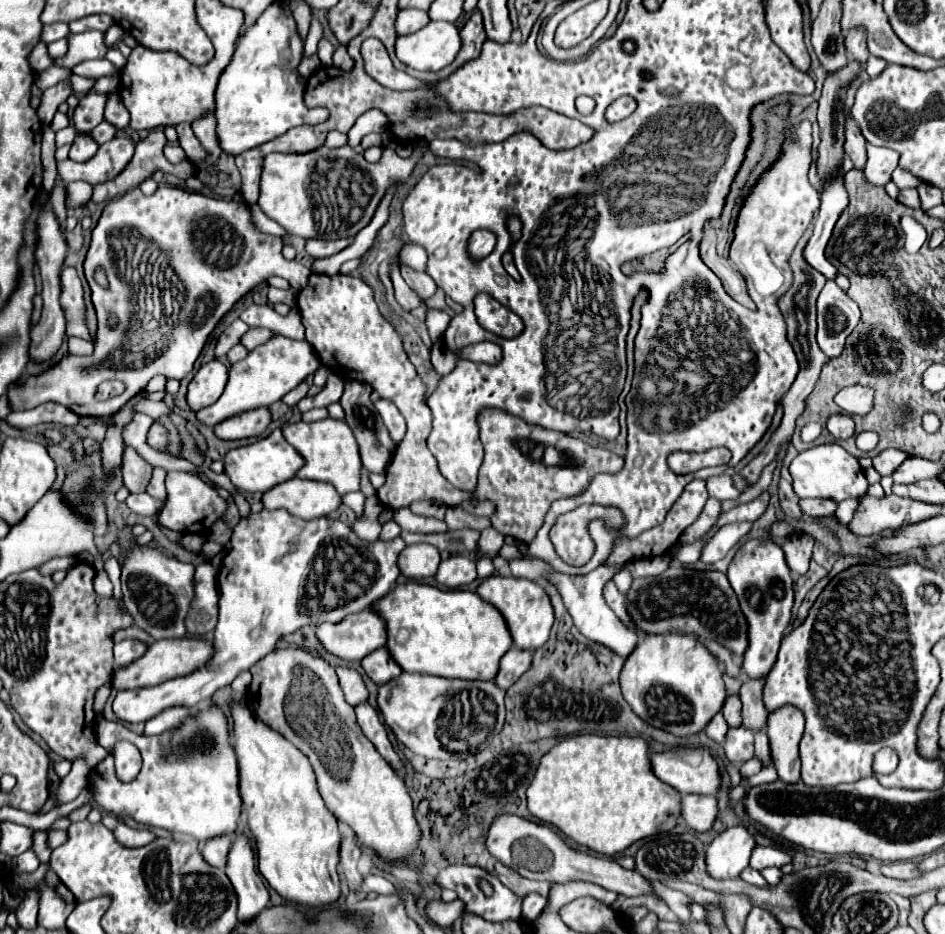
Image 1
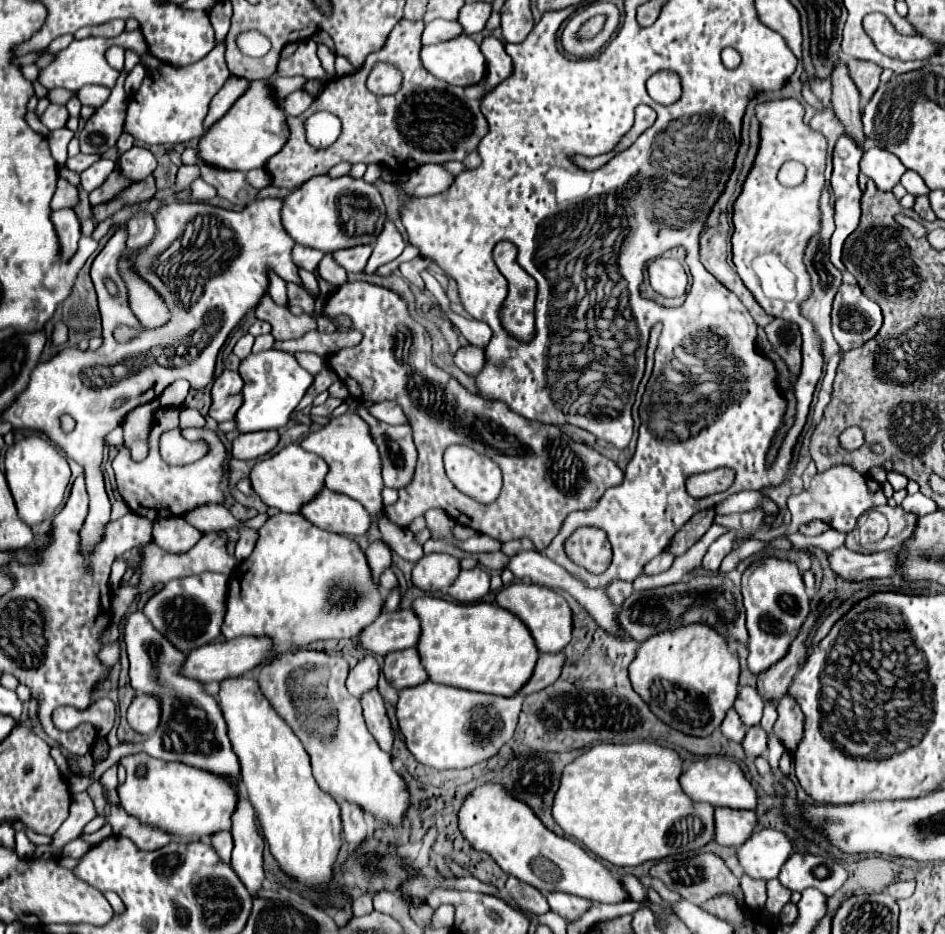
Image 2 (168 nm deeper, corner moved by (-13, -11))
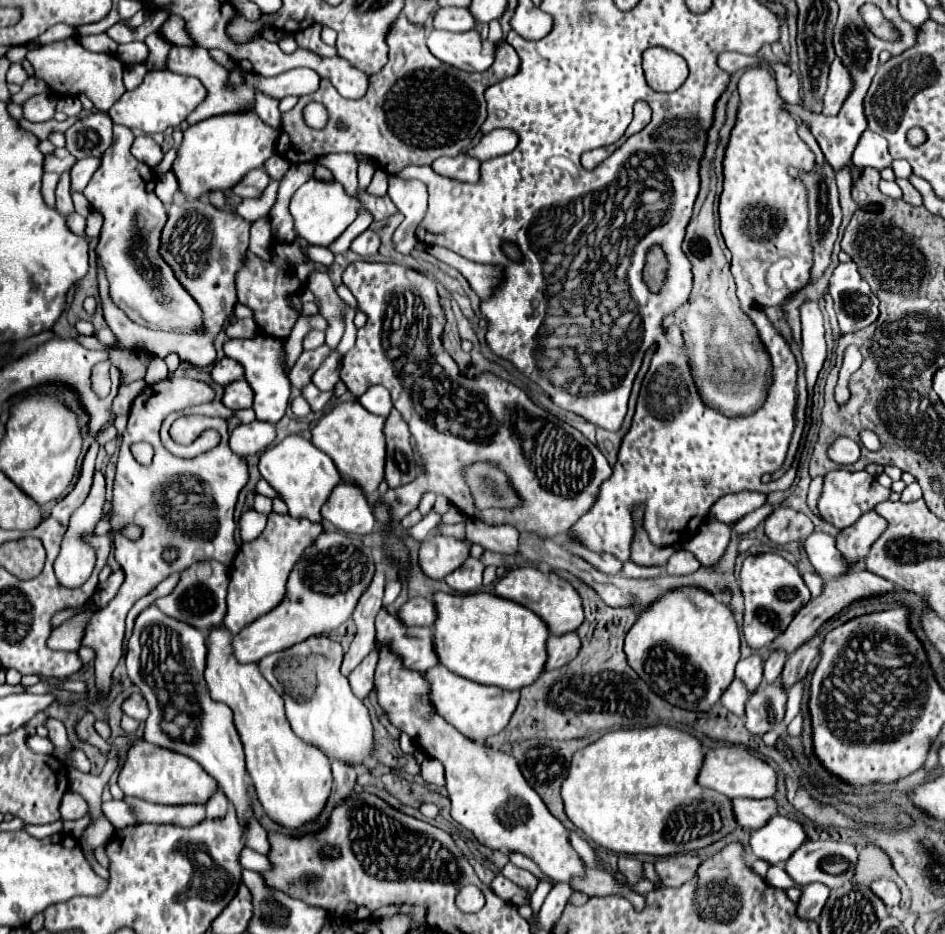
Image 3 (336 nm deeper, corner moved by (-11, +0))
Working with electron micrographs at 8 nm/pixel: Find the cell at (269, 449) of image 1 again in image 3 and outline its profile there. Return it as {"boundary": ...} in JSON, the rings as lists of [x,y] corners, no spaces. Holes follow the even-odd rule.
{"boundary":[[[289,435],[279,445],[269,447],[259,457],[259,473],[287,503],[289,515],[311,521],[321,521],[319,509],[327,501],[331,489],[341,481],[341,475],[337,473],[331,457],[299,435]]]}

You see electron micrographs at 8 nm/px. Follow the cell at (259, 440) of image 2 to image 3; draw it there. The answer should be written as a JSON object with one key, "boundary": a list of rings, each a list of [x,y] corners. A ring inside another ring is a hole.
{"boundary":[[[253,421],[247,425],[237,425],[231,433],[229,447],[239,455],[255,455],[267,449],[275,439],[275,425],[265,421]]]}

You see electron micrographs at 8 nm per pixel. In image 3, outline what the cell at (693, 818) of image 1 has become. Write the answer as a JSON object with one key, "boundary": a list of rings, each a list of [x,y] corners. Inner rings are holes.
{"boundary":[[[731,799],[731,805],[735,821],[747,831],[763,827],[777,813],[775,799]]]}

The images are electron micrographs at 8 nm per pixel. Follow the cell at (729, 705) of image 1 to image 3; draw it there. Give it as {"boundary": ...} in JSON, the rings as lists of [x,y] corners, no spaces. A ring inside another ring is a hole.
{"boundary":[[[751,655],[747,659],[741,659],[737,663],[737,671],[735,677],[739,677],[739,681],[745,683],[747,691],[755,691],[755,687],[759,687],[761,679],[763,679],[763,665],[761,665],[761,657],[759,655]]]}

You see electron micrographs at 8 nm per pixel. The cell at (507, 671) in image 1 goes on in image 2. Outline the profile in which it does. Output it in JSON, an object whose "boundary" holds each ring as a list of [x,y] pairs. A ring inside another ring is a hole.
{"boundary":[[[557,652],[557,654],[541,654],[533,672],[533,678],[529,684],[523,686],[523,694],[531,694],[531,692],[539,692],[545,686],[553,684],[559,676],[561,676],[561,668],[565,664],[565,654]]]}

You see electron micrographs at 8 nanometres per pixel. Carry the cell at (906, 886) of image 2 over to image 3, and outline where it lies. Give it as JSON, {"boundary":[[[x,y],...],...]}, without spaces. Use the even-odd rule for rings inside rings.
{"boundary":[[[879,879],[879,881],[873,881],[871,885],[871,891],[881,895],[885,899],[885,905],[887,907],[893,907],[901,901],[901,889],[893,883],[893,881],[887,881],[887,879]]]}

